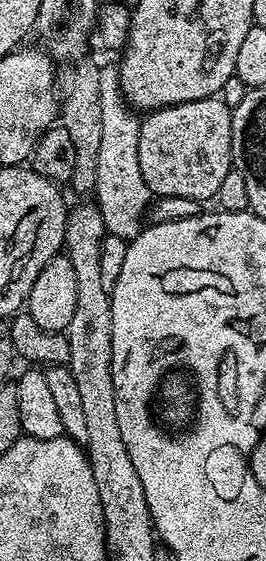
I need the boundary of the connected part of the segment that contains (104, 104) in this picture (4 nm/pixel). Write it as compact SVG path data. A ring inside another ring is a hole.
M113 63L102 64L98 77L101 94L101 138L93 197L102 215L102 220L105 221L108 234L130 241L142 231L143 223L139 219L142 215L144 218L153 199L151 190L145 185L138 160L141 121L120 89L118 66Z

